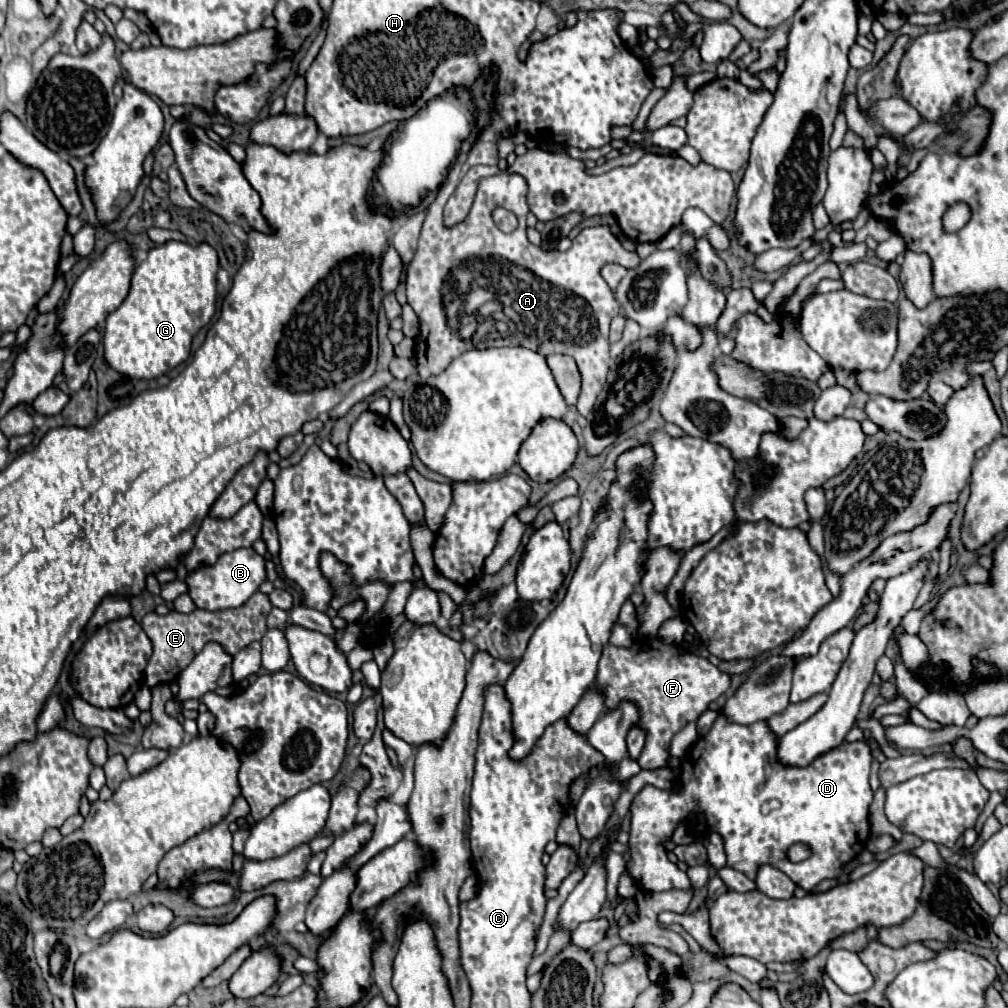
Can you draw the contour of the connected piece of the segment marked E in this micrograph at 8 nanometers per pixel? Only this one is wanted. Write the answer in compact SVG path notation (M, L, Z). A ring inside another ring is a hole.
M255 592L243 606L223 610L223 612L203 612L197 608L191 614L181 614L175 610L171 610L167 616L159 616L157 612L145 614L141 620L141 626L153 644L153 656L149 658L147 668L143 672L145 684L149 688L153 688L157 684L175 682L177 676L181 674L181 670L191 664L191 660L203 650L203 646L207 642L219 642L219 644L223 644L223 648L229 654L235 656L241 648L245 648L247 644L261 640L265 636L265 632L267 632L265 618L271 612L271 608L273 606L271 606L269 598L261 592Z

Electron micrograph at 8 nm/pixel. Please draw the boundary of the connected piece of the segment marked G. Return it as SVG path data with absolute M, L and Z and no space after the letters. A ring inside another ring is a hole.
M169 240L151 248L133 272L129 296L107 316L103 334L105 360L125 376L145 380L185 362L191 354L193 336L215 314L217 270L217 252L205 242L193 246Z

